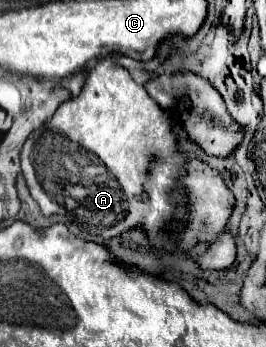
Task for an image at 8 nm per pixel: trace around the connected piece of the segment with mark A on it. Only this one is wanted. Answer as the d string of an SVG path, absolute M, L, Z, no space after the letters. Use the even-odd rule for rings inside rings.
M104 58L104 60L100 60L94 68L90 68L88 74L86 74L86 84L84 84L82 92L80 92L76 98L70 98L68 102L60 104L58 110L56 110L56 114L52 116L52 120L50 120L48 124L44 124L36 134L32 134L32 138L28 138L28 142L26 142L24 148L22 148L22 174L24 174L24 178L26 178L26 184L28 184L28 190L30 190L32 198L38 202L40 210L42 210L46 216L52 216L52 214L62 214L62 216L64 216L64 214L74 214L78 220L86 220L86 224L90 224L92 232L94 232L94 234L100 234L102 238L116 238L116 236L120 236L120 234L124 234L124 232L128 232L128 230L132 230L132 228L140 228L140 230L146 232L146 238L148 238L148 242L150 242L154 248L166 250L166 252L182 252L182 254L186 254L186 252L190 252L198 242L206 242L206 250L204 250L200 256L196 256L196 262L198 262L200 270L226 270L226 268L230 268L232 262L236 260L236 240L234 240L234 236L228 232L228 218L230 218L232 208L234 208L234 194L232 194L230 188L226 186L222 174L220 174L218 170L214 170L212 166L208 166L206 162L198 160L194 154L190 154L190 152L180 152L180 150L178 150L178 138L176 138L176 134L172 132L170 114L168 114L166 110L162 110L160 106L156 106L156 102L150 98L150 94L146 92L146 88L140 86L140 84L136 84L136 82L130 78L130 74L128 74L124 68L116 66L110 58ZM176 186L184 188L186 194L190 196L190 204L188 204L186 210L178 210L176 204L172 202L172 190L174 190ZM146 192L148 192L148 200L144 202L142 196L144 196ZM176 220L182 220L182 222L184 222L184 230L180 232L180 244L172 244L172 240L170 240L170 234L174 232L172 222L176 222Z

